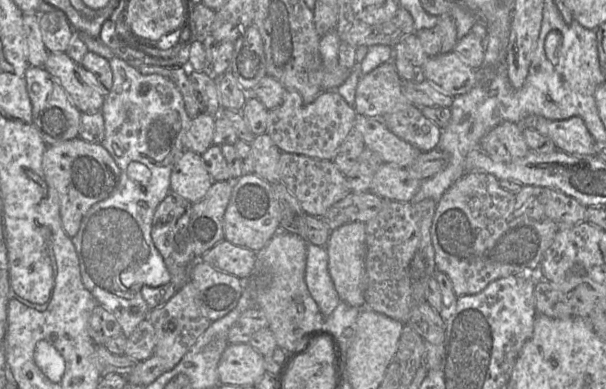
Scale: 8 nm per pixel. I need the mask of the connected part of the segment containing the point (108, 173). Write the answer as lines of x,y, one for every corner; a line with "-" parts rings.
80,137
47,146
42,157
42,170
47,183
57,194
61,224
70,238
77,234
90,207
107,199
120,179
119,167
102,144
90,143

